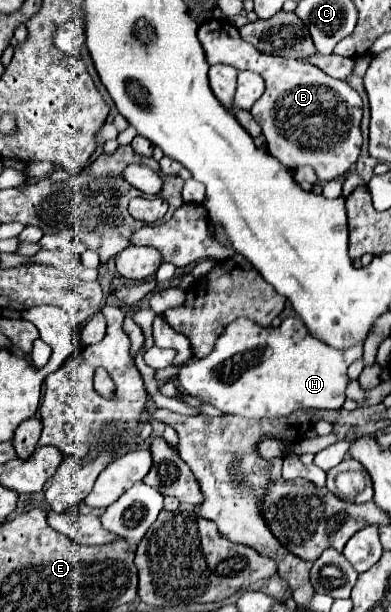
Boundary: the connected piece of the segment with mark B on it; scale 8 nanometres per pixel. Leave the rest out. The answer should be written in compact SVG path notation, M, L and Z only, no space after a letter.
M209 19L201 23L197 37L205 49L209 65L227 63L239 71L255 71L265 79L265 97L257 99L251 115L263 129L267 151L287 169L295 171L309 165L315 169L319 181L331 181L341 177L357 161L363 143L363 101L347 81L329 77L319 67L301 59L281 59L259 53L253 45L243 41L237 27L225 19Z

